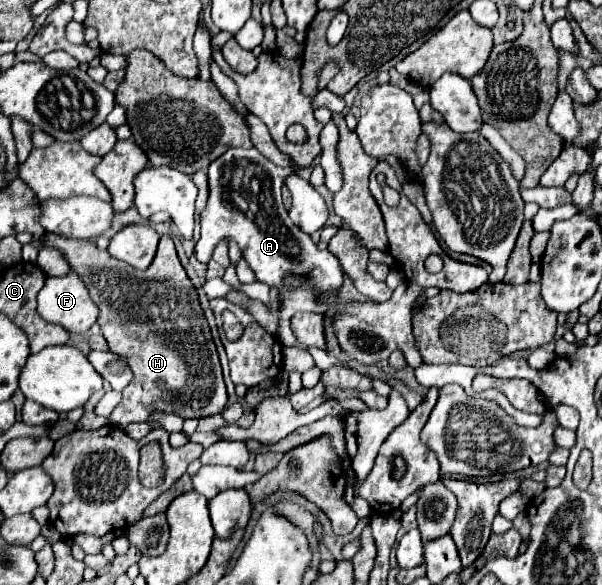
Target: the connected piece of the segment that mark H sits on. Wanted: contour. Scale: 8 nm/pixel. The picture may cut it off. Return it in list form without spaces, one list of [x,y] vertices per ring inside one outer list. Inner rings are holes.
[[[45,233],[43,237],[33,239],[33,243],[43,245],[43,247],[53,247],[67,259],[71,271],[75,271],[79,275],[79,279],[89,289],[91,299],[97,303],[97,307],[101,311],[97,323],[99,323],[101,333],[105,335],[105,339],[109,343],[109,349],[113,353],[121,355],[123,359],[127,359],[127,363],[133,371],[131,383],[123,389],[121,403],[109,415],[111,425],[115,425],[115,427],[121,425],[121,429],[125,429],[129,423],[145,421],[153,409],[159,409],[165,413],[175,413],[183,419],[187,419],[187,417],[199,419],[199,417],[221,413],[225,409],[227,391],[225,391],[225,383],[223,383],[223,375],[221,375],[217,349],[215,349],[215,343],[211,339],[211,331],[209,331],[209,325],[205,321],[205,315],[199,307],[197,291],[195,291],[193,283],[189,281],[185,269],[179,263],[173,239],[169,235],[161,237],[157,255],[145,271],[139,271],[139,269],[111,257],[107,251],[99,251],[95,247],[95,243],[91,243],[91,241],[67,239],[67,237],[59,237],[55,233]],[[147,281],[155,281],[157,285],[163,285],[155,297],[155,303],[149,307],[149,315],[147,315]],[[131,329],[141,329],[141,331],[131,335]],[[157,329],[173,329],[173,331],[169,331],[169,337],[167,337],[163,331],[157,331]]]

